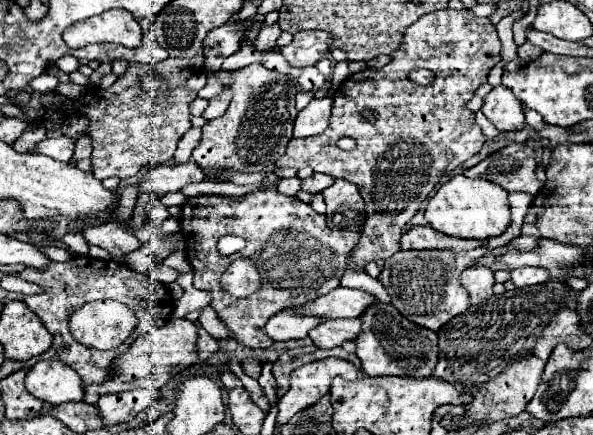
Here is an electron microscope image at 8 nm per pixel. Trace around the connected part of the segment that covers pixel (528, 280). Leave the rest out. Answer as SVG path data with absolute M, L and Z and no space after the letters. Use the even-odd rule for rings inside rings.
M536 266L518 268L518 270L512 270L510 274L512 274L512 282L514 282L518 288L534 286L534 284L544 284L544 282L550 280L548 270L544 270L544 268L536 268Z

